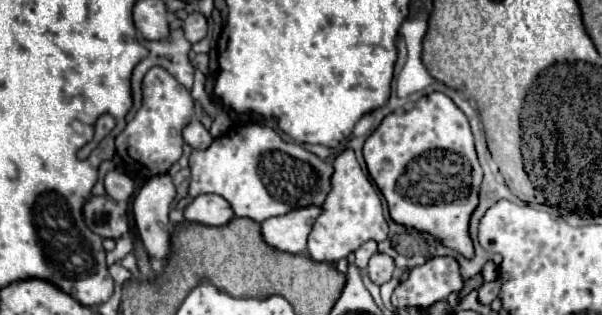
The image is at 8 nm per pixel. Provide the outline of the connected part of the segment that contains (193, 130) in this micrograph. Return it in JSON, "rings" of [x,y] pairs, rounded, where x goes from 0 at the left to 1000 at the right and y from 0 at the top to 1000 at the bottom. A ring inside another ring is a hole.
{"rings":[[[317,387],[304,413],[304,444],[321,470],[344,470],[354,451],[354,432],[334,387]]]}

